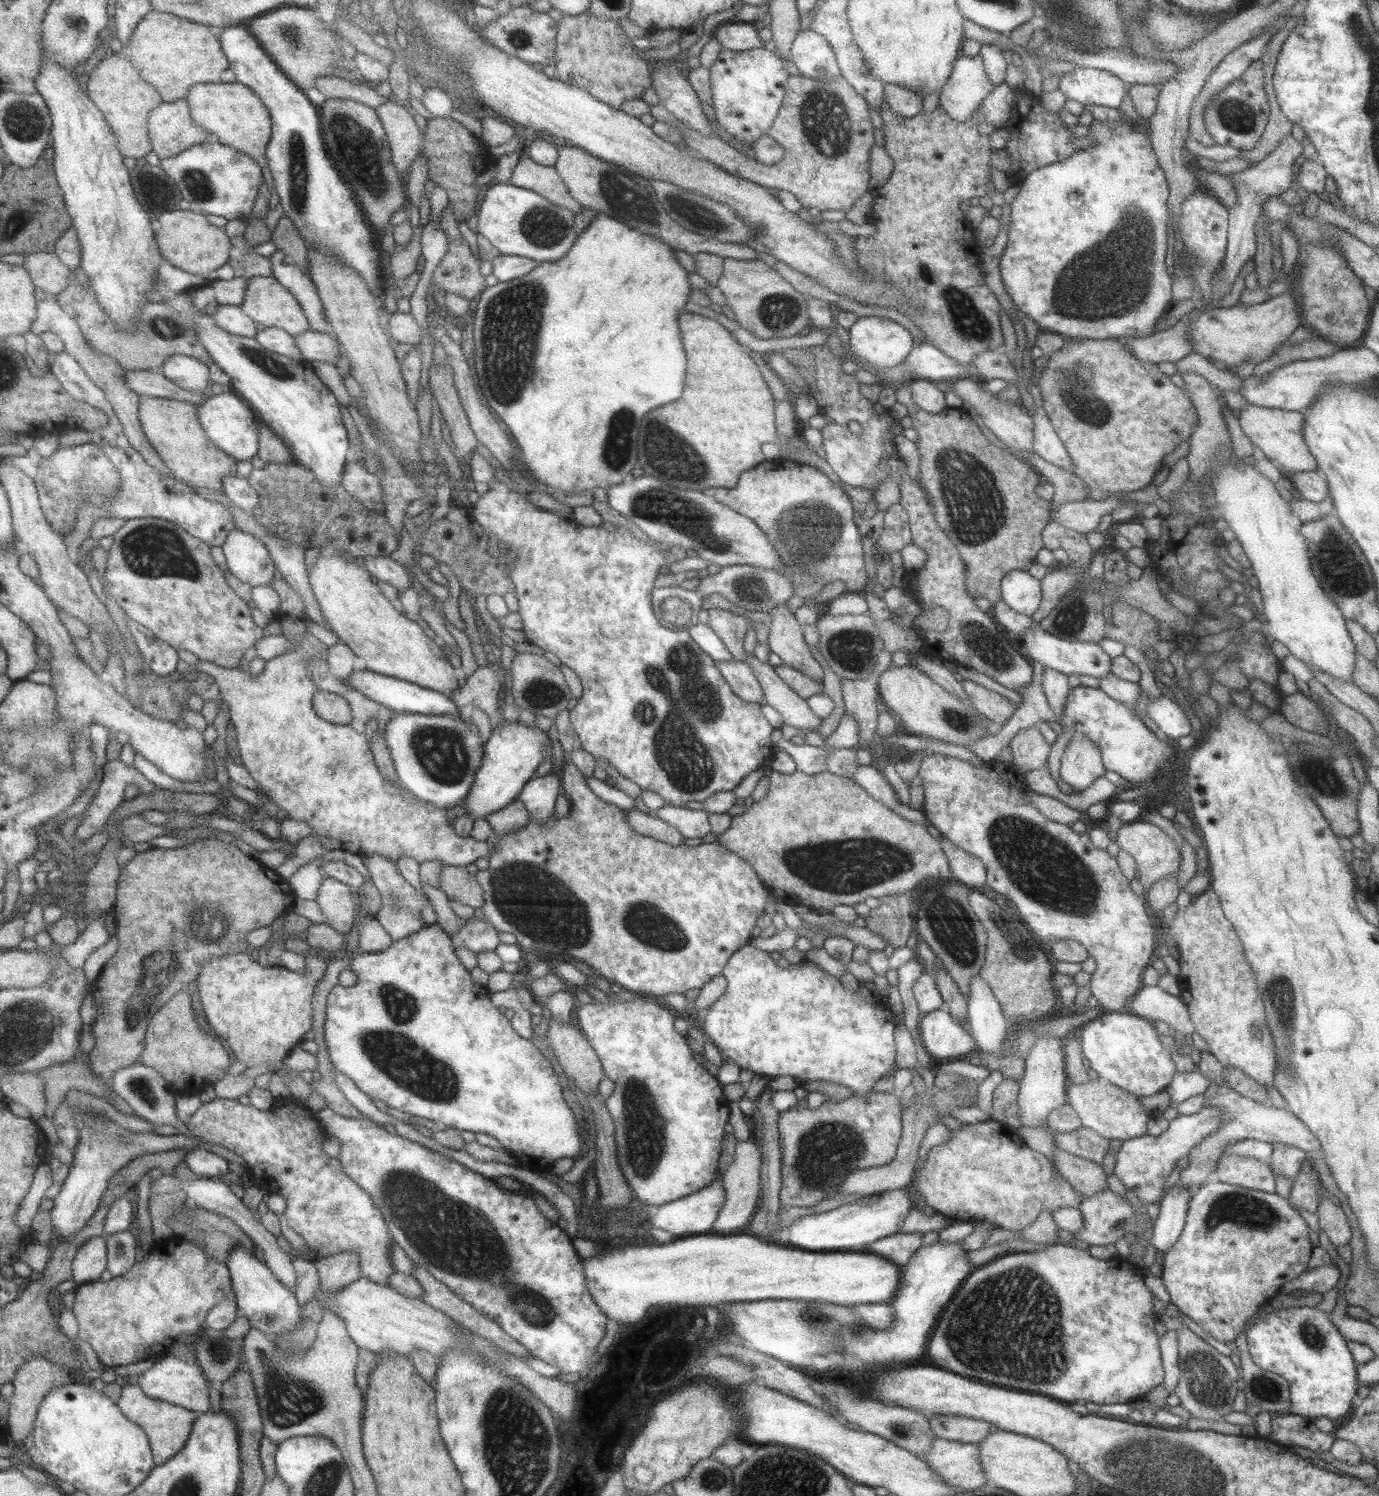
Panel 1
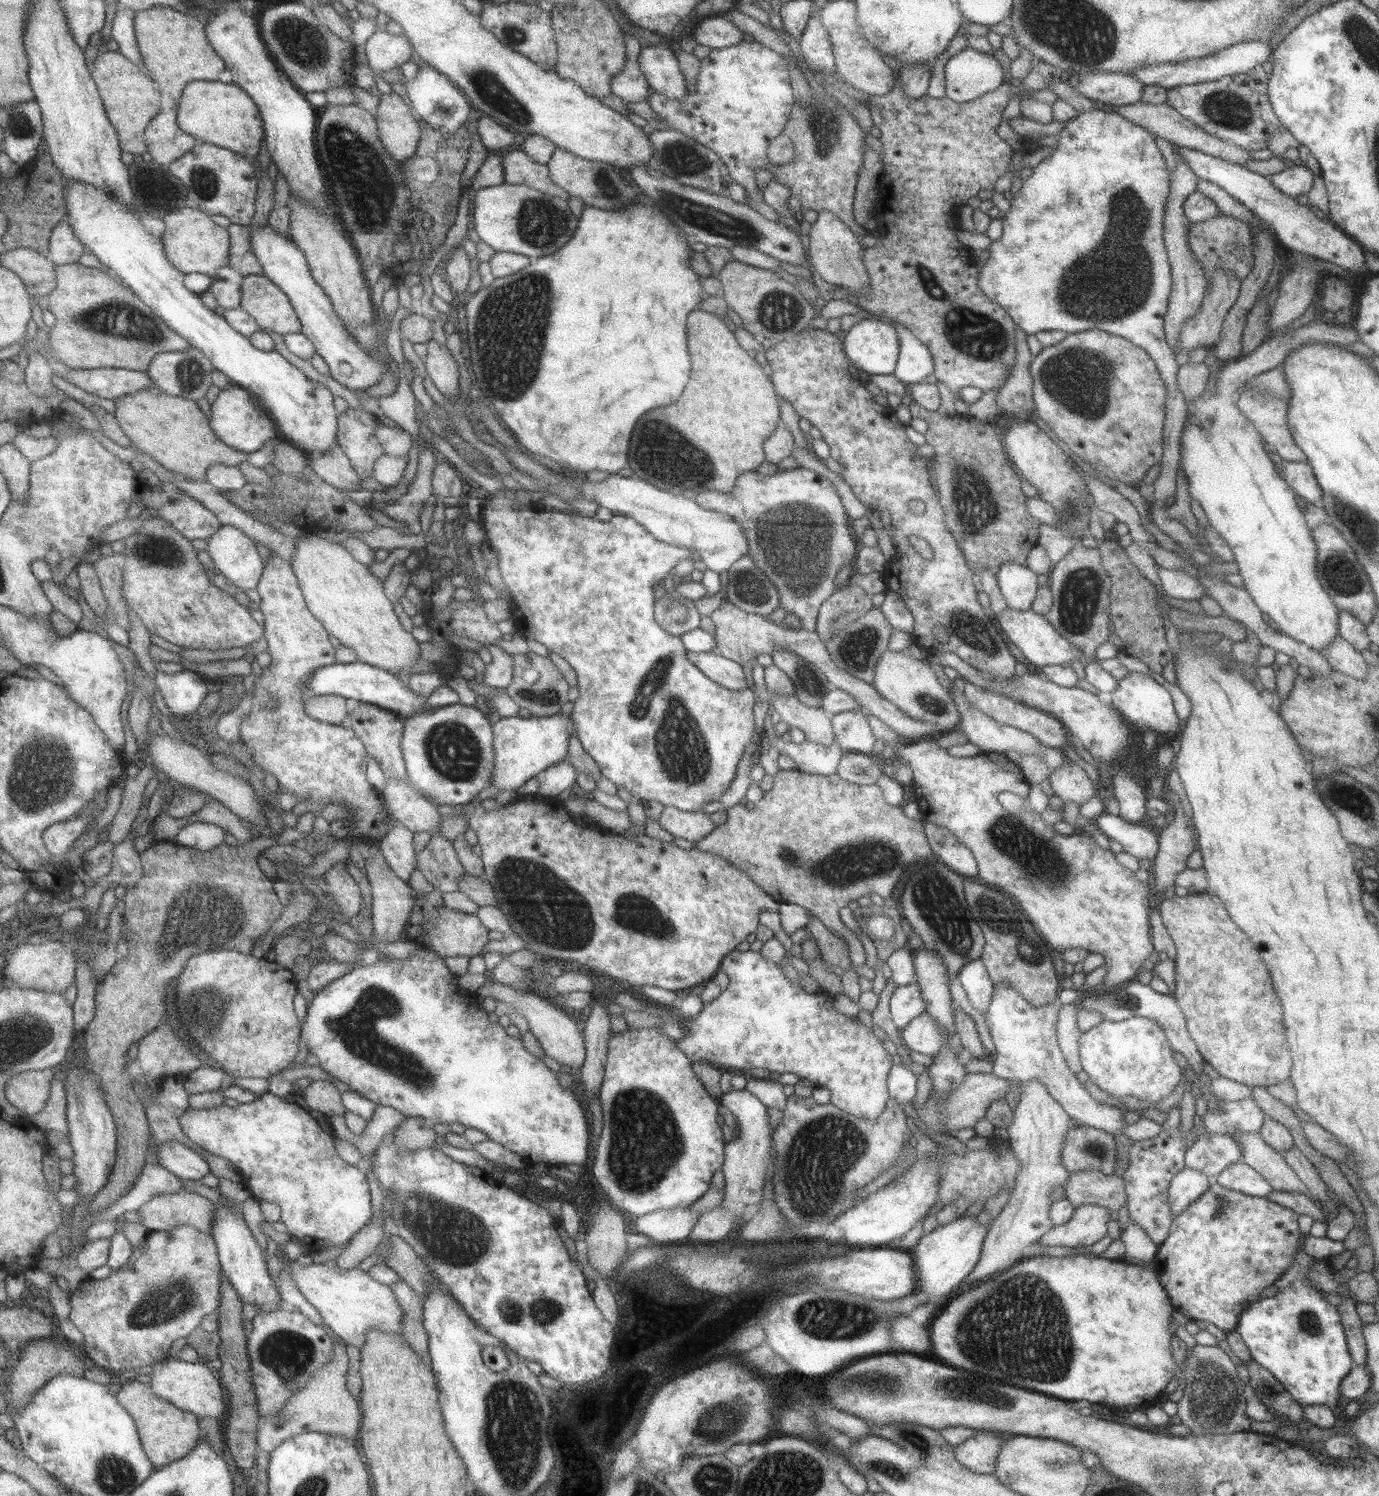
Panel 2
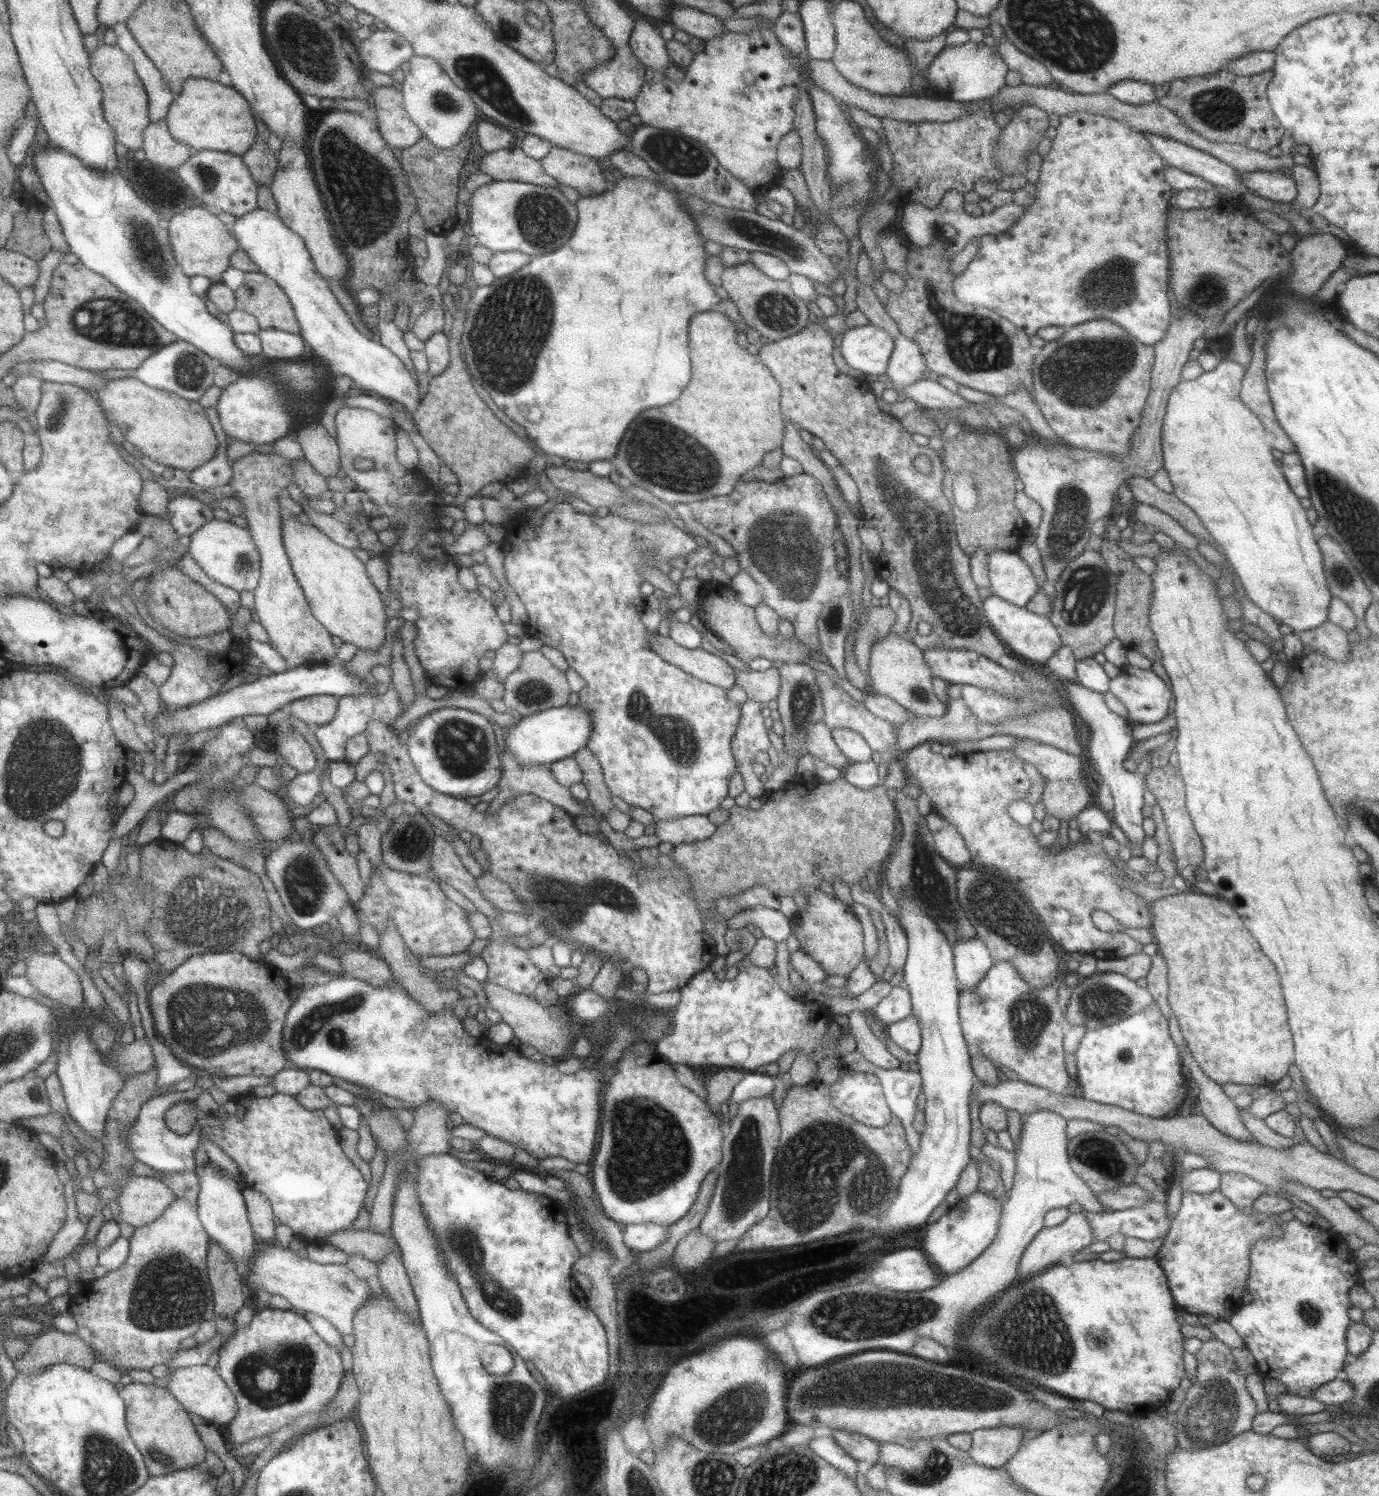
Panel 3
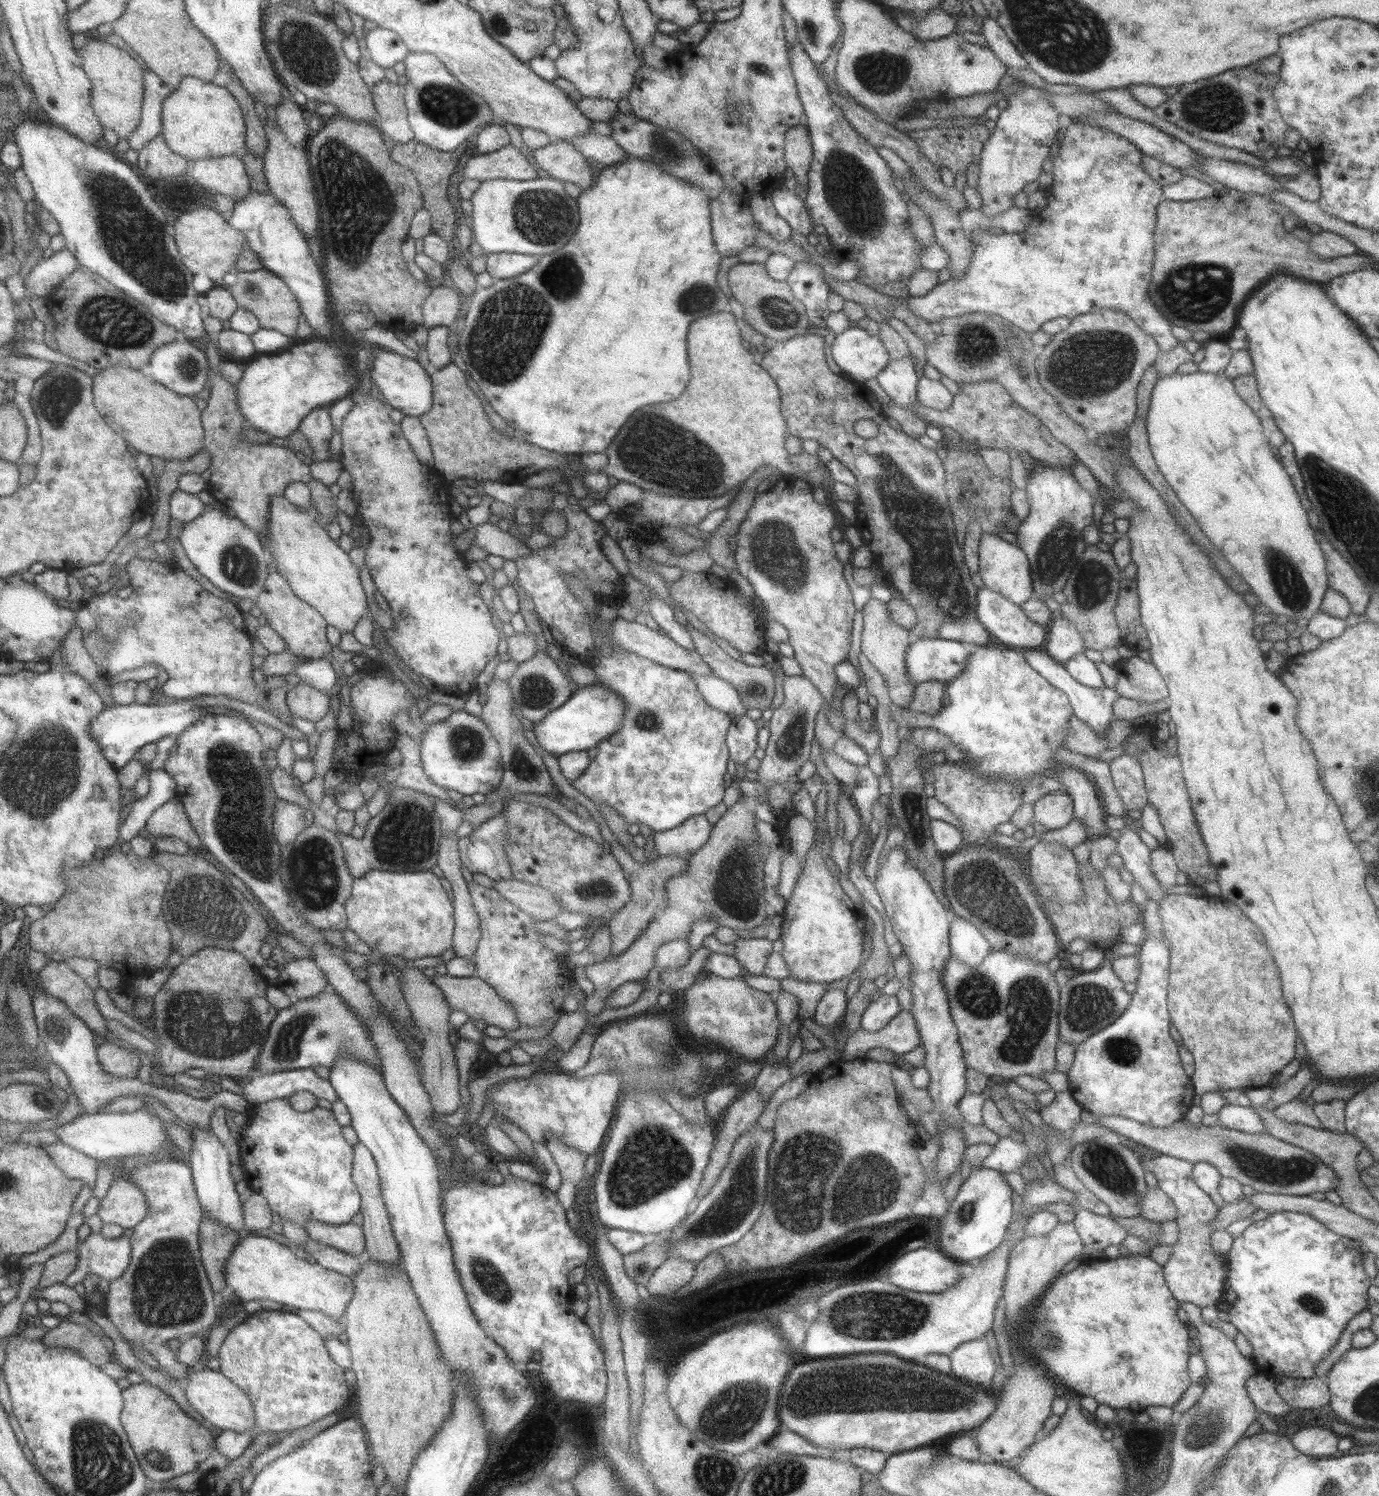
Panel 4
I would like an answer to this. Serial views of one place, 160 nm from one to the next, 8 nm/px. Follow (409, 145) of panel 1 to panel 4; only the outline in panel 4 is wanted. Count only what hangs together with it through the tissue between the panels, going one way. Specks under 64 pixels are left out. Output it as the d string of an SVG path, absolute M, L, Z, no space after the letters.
M388 80L377 81L370 88L374 109L379 115L380 133L388 142L404 143L413 138L413 131L406 119L404 88Z

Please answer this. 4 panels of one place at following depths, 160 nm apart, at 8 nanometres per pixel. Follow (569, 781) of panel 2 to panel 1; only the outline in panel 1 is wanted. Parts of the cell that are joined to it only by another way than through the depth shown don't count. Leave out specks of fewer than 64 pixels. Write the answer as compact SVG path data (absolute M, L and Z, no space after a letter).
M549 771L541 777L533 776L529 779L518 794L519 800L524 804L528 814L538 823L544 823L553 812L555 798L562 793L562 780L560 771Z

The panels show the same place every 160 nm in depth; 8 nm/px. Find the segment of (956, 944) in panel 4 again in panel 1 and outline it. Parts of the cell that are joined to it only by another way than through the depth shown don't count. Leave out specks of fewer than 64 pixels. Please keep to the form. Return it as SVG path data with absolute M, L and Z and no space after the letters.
M979 973L972 976L969 982L969 998L966 999L967 1007L967 1029L975 1040L975 1049L977 1052L992 1054L998 1057L997 1052L1003 1050L1003 1038L1007 1034L1007 1027L1010 1025L1006 1016L1003 1016L998 1000L993 998L991 990L983 980L979 980Z

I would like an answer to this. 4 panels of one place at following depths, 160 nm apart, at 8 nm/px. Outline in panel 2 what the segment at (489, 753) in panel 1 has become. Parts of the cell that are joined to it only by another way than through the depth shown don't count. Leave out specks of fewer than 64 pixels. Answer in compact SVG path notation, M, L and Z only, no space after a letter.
M562 713L552 714L549 716L519 717L518 715L510 717L500 717L497 722L492 724L493 733L493 750L494 750L494 769L490 784L497 786L497 790L516 790L517 787L523 785L529 778L533 776L540 777L541 772L547 767L557 764L559 761L565 760L568 751L568 738L575 732L575 725L570 715Z

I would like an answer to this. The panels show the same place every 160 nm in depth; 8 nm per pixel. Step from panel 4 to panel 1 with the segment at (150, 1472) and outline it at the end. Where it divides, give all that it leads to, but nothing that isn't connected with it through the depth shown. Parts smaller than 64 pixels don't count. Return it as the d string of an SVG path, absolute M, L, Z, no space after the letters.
M130 1383L122 1388L122 1396L118 1400L118 1406L132 1421L140 1424L150 1437L154 1460L157 1465L166 1464L186 1447L187 1441L194 1431L196 1420L201 1414L165 1400L151 1398L140 1388L139 1384Z

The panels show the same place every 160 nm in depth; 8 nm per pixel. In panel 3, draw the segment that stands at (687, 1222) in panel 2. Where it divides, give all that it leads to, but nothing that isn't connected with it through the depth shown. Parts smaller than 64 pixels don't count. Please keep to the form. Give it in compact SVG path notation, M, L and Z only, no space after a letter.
M652 1222L627 1224L621 1231L623 1246L634 1253L652 1249L666 1237L666 1226Z

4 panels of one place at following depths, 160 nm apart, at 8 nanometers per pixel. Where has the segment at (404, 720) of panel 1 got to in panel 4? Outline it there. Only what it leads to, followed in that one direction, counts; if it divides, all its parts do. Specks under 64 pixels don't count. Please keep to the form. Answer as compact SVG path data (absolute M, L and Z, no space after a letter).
M450 710L444 720L424 725L427 730L419 743L420 763L433 784L467 796L485 795L498 788L503 772L500 748L480 717Z

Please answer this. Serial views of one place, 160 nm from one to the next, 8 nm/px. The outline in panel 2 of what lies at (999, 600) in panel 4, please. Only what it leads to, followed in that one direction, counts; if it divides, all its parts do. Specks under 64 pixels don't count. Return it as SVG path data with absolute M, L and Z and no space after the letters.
M1005 607L997 616L992 617L995 618L996 624L1005 632L1007 638L1021 651L1025 659L1035 666L1070 664L1083 656L1079 649L1075 649L1047 622L1044 615L1035 614L1031 609L1015 610L1014 608Z

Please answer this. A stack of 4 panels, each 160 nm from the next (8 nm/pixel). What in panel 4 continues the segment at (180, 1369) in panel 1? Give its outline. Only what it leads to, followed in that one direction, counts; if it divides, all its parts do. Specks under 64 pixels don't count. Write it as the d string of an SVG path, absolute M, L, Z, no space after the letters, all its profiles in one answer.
M205 1366L195 1368L184 1389L189 1403L206 1418L207 1423L216 1432L229 1430L243 1434L256 1428L254 1408L251 1408L251 1401L247 1398L247 1394L220 1372L210 1370Z

